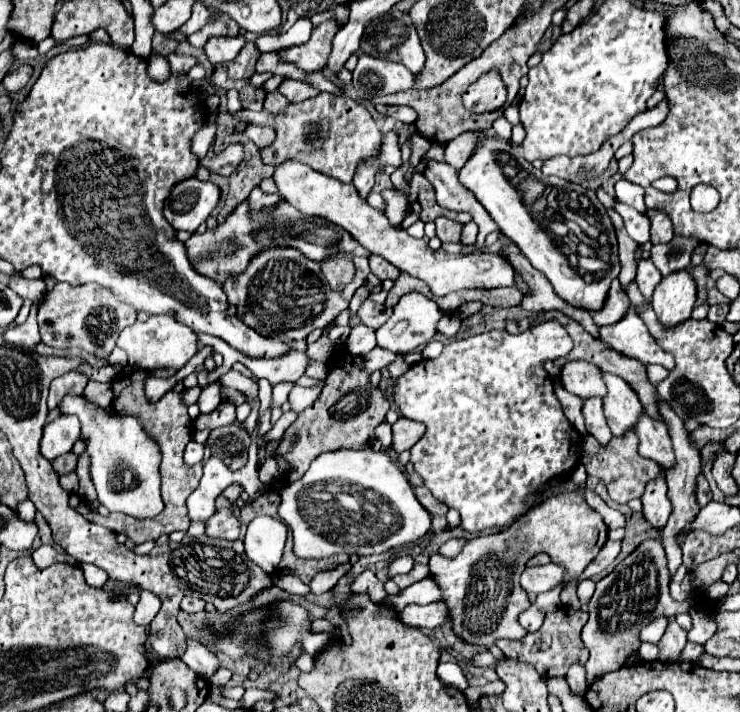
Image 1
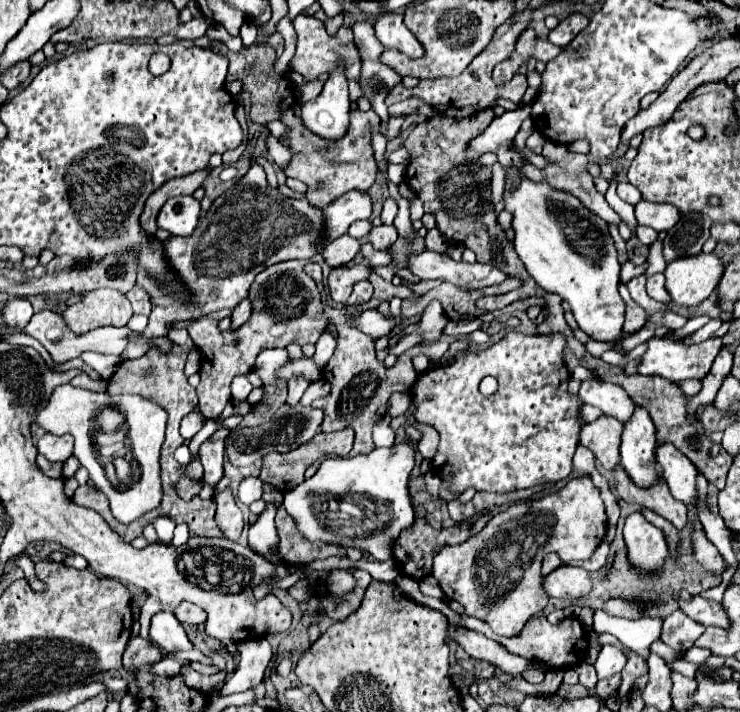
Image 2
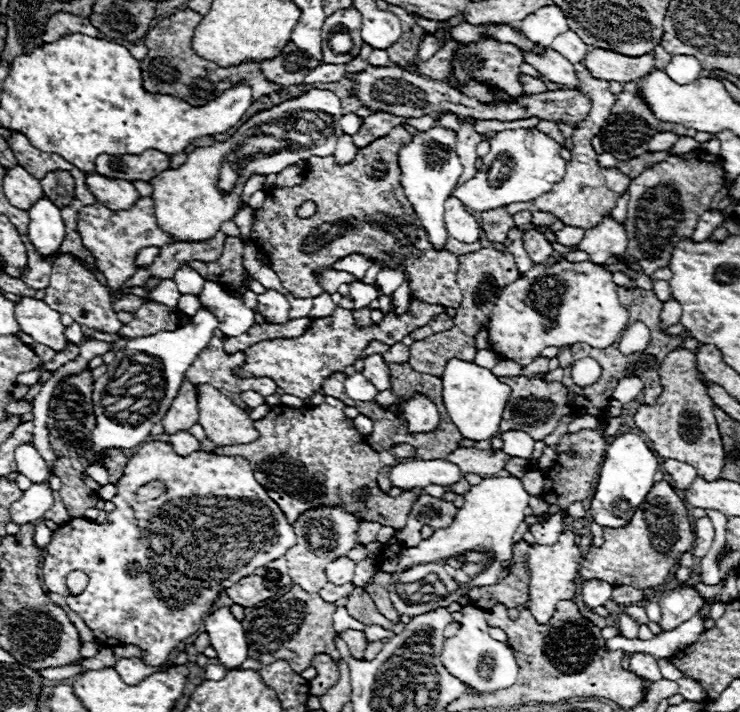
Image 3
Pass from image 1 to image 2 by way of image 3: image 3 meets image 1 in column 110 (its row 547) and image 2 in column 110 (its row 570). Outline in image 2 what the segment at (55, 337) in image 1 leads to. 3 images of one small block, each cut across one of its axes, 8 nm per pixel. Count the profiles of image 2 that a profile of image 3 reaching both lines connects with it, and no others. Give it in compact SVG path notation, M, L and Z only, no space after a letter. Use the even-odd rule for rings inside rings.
M100 288L84 294L82 302L68 306L62 316L76 334L82 334L98 326L126 326L132 314L130 300L122 292Z

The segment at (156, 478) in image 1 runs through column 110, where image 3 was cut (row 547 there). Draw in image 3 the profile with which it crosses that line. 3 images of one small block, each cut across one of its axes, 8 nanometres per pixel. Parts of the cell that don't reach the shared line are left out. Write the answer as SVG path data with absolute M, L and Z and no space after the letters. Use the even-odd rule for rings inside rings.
M492 476L492 478L484 478L478 486L472 486L466 494L464 494L464 506L458 508L458 514L452 522L452 526L448 528L440 528L434 530L434 534L428 540L422 540L418 546L414 548L406 548L406 552L400 556L398 568L392 576L394 584L398 582L398 576L412 568L414 564L428 564L428 562L440 562L452 556L462 556L468 550L490 550L494 554L494 562L476 578L472 578L466 586L460 586L454 594L450 594L448 598L436 600L436 602L428 602L428 604L410 604L404 598L392 598L394 608L400 614L410 614L410 616L418 616L424 614L428 610L436 610L436 608L446 608L448 604L456 602L462 594L468 594L468 590L476 588L476 586L492 586L498 584L504 576L508 576L510 570L502 568L502 562L512 560L512 536L518 530L520 522L524 520L524 510L528 508L528 492L524 490L524 484L520 478L514 476Z

